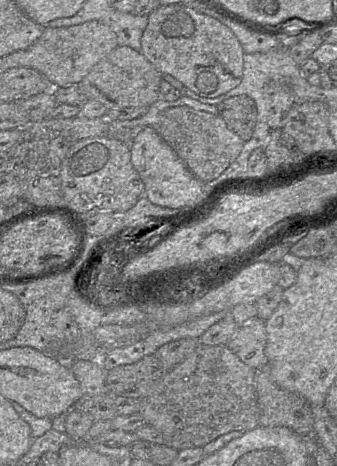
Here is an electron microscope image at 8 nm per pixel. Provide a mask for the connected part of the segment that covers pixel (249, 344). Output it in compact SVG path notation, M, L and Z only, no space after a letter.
M256 317L239 326L228 347L250 368L263 369L268 365L265 354L266 343L265 321Z

